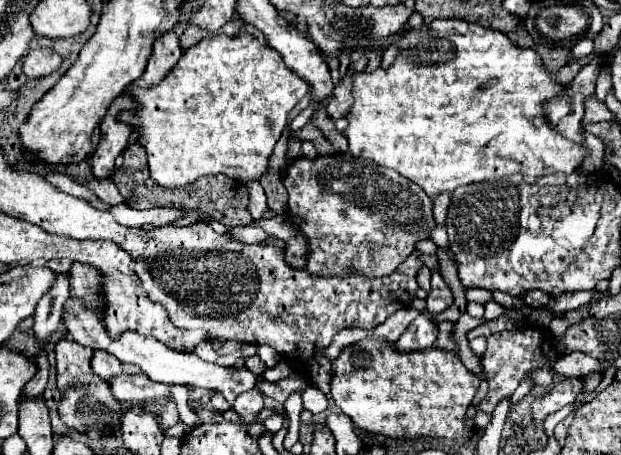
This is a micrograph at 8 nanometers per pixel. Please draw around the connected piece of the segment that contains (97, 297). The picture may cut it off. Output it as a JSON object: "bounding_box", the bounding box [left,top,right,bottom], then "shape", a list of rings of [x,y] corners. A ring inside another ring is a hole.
{"bounding_box":[71,263,107,317],"shape":[[[73,263],[71,267],[71,299],[81,299],[87,309],[103,317],[107,301],[103,297],[103,277],[99,269],[91,269],[85,263]]]}

